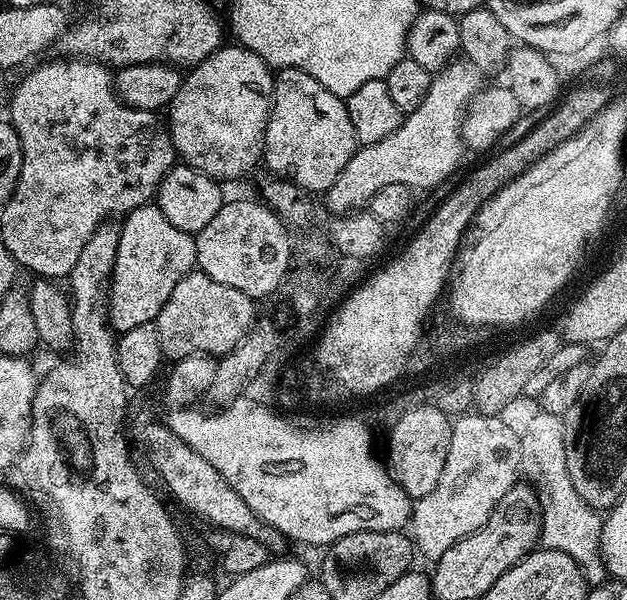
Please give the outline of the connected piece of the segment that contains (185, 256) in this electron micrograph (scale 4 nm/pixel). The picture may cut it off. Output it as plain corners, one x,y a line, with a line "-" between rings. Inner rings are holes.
157,204
136,208
125,215
122,224
118,230
114,276
110,279
110,325
118,332
154,322
168,296
172,296
172,288
195,269
198,261
195,235
176,228

